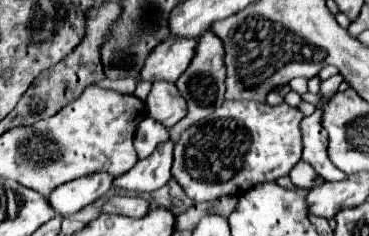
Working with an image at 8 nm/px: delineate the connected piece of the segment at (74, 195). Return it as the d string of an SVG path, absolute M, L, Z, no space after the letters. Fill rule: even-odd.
M96 172L84 178L72 180L52 190L52 194L48 196L48 202L58 216L64 216L64 218L72 216L80 212L84 206L102 198L110 190L112 180L114 178L106 172Z

